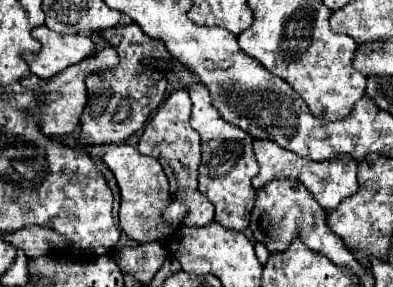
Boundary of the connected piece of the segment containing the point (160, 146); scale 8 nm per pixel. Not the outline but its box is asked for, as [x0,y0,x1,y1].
[137,89,213,227]

